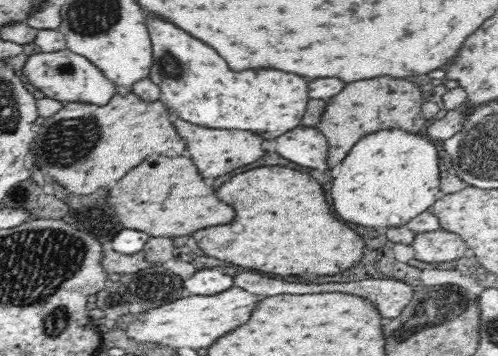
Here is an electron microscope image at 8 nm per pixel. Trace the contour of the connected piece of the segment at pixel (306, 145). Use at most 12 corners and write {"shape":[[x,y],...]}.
{"shape":[[315,128],[275,139],[276,152],[315,170],[329,168],[328,140]]}

